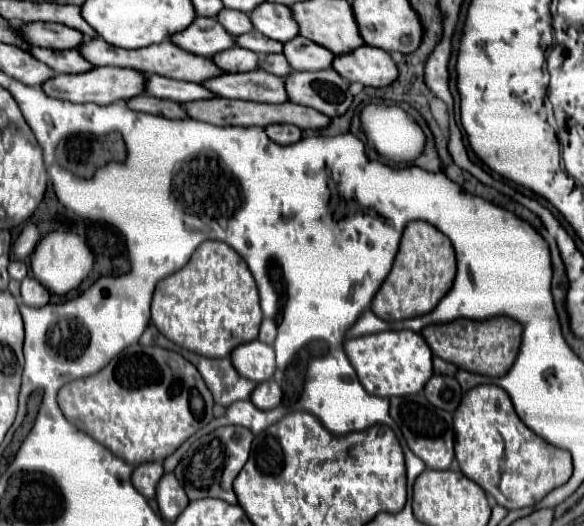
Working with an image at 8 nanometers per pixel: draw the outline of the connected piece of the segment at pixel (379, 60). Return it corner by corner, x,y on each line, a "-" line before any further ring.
366,44
352,50
350,54
334,56
332,68
348,82
360,82
374,88
388,86
398,76
390,54

